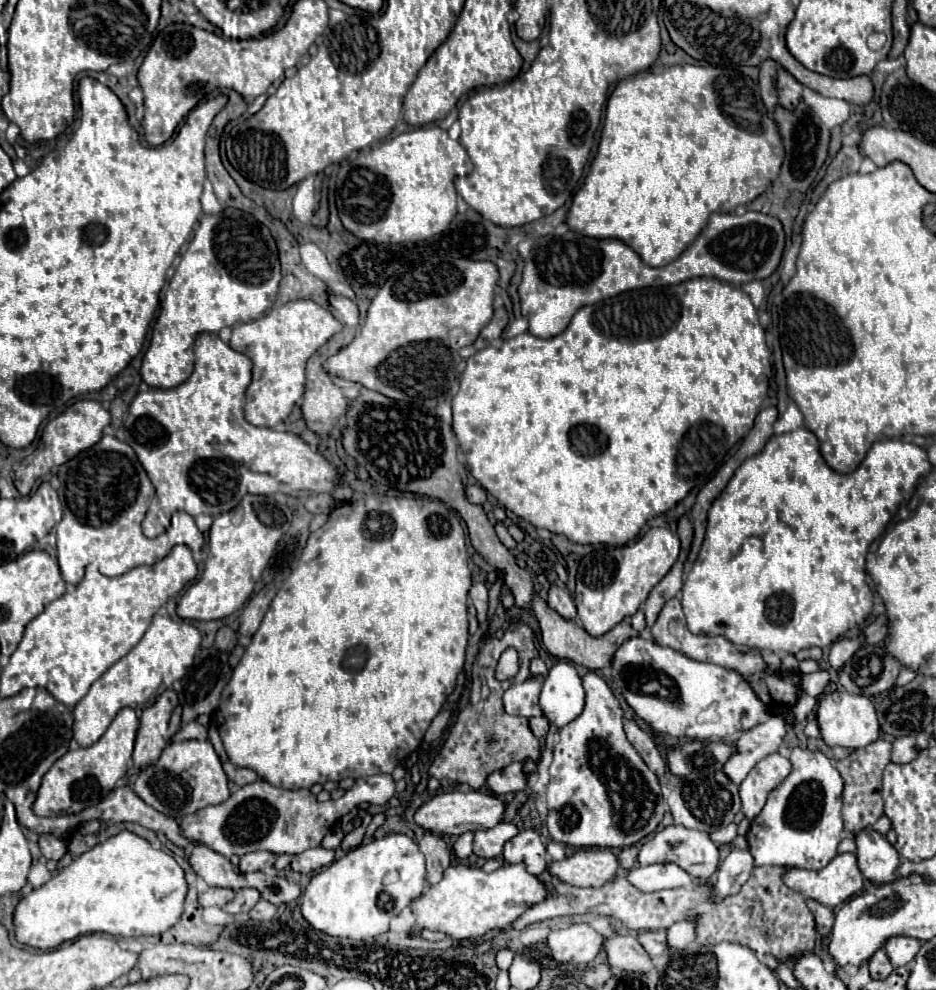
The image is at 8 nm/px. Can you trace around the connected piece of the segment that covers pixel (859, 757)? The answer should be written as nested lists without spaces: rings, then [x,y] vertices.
[[[877,739],[867,747],[855,749],[843,761],[837,761],[835,767],[843,777],[843,823],[845,831],[857,833],[871,823],[875,823],[883,815],[883,799],[881,799],[881,777],[891,757],[891,741]]]

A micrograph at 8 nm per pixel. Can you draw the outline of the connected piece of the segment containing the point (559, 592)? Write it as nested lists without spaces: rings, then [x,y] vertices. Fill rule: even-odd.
[[[551,585],[549,595],[547,595],[547,603],[549,603],[551,609],[555,609],[555,611],[557,611],[561,617],[565,617],[565,619],[575,619],[575,615],[577,615],[575,603],[573,603],[573,599],[569,597],[567,589],[563,589],[563,587]]]

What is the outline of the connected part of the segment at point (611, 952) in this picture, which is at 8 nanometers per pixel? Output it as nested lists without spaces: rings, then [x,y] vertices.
[[[615,933],[605,939],[603,949],[607,953],[607,963],[611,969],[619,967],[625,971],[649,971],[653,969],[651,957],[639,947],[639,941],[633,935]]]

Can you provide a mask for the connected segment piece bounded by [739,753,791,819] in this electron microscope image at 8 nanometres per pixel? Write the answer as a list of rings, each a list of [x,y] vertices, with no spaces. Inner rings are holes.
[[[771,753],[761,759],[739,785],[741,795],[741,811],[747,819],[755,819],[767,801],[767,795],[783,783],[783,779],[791,773],[791,763],[779,753]]]

